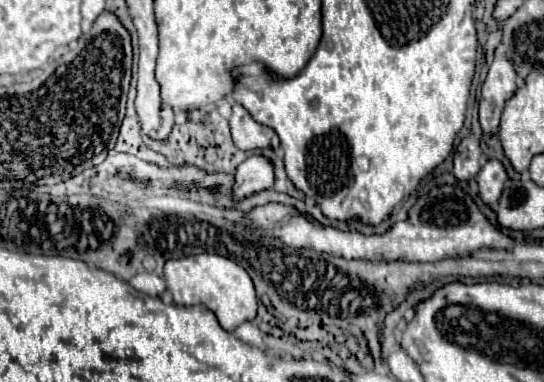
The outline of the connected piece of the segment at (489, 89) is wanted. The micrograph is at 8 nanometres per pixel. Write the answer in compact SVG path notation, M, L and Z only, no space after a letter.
M502 39L494 51L494 61L488 69L488 77L482 85L480 97L480 123L484 135L498 137L500 113L506 103L506 97L516 89L516 71L508 59L508 45Z

